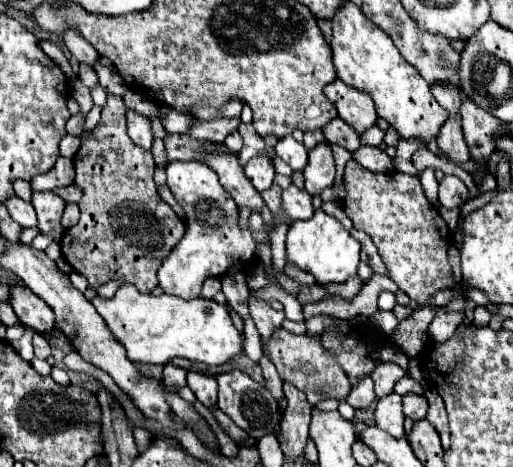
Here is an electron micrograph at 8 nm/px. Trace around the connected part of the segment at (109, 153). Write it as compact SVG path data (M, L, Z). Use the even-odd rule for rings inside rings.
M109 95L107 105L101 109L99 125L85 135L85 139L81 141L81 149L73 157L77 169L75 185L83 191L83 197L79 201L81 219L61 237L61 251L63 259L77 273L81 273L89 281L89 287L93 289L101 287L109 279L123 279L127 283L133 283L141 293L151 293L159 285L157 269L165 259L165 253L169 253L169 249L173 249L173 245L185 233L185 223L157 195L153 183L153 169L155 169L153 153L135 145L131 137L125 133L125 111L127 107L123 99Z

